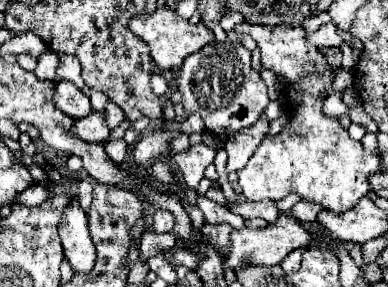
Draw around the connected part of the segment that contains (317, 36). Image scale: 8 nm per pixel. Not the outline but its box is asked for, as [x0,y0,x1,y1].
[306,24,342,48]

